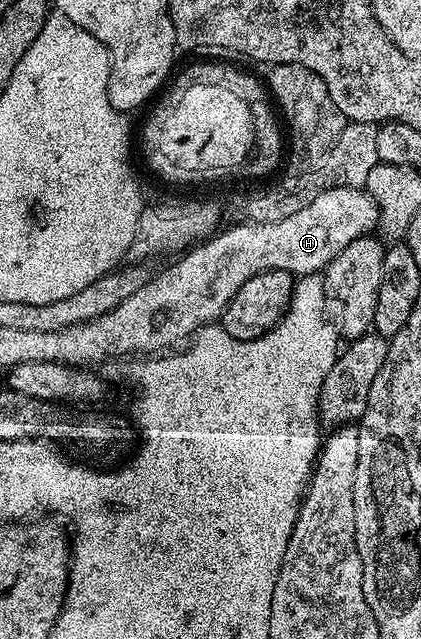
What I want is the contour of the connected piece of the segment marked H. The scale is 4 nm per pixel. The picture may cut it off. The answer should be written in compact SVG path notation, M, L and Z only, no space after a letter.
M349 188L327 189L311 205L281 221L244 222L226 231L218 230L212 237L174 258L170 267L149 278L147 295L151 295L153 307L163 307L163 317L167 319L167 323L157 323L157 333L173 333L175 338L179 333L181 341L189 337L200 323L209 325L220 320L221 312L231 297L239 293L239 285L264 271L288 271L294 277L324 272L329 262L351 245Z

